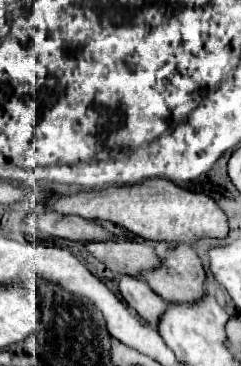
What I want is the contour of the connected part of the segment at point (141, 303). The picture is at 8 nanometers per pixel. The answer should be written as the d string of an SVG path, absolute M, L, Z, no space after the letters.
M120 277L118 289L126 303L148 323L158 329L158 317L162 317L162 309L166 309L166 301L158 297L144 279L140 277Z

